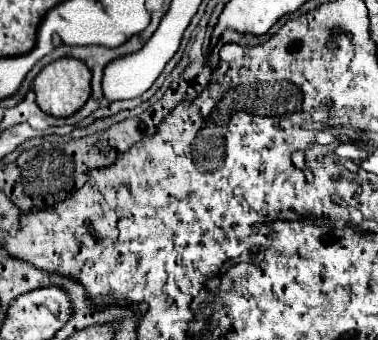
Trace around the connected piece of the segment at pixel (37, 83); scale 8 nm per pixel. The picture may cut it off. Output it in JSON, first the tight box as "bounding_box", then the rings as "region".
{"bounding_box":[34,58,92,118],"region":[[[60,58],[60,60],[48,64],[34,80],[34,92],[36,92],[36,102],[38,102],[40,110],[50,116],[56,116],[56,118],[72,116],[90,98],[90,78],[92,78],[92,74],[82,60]]]}

